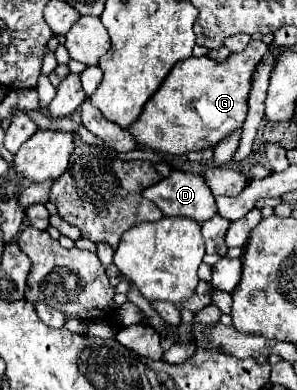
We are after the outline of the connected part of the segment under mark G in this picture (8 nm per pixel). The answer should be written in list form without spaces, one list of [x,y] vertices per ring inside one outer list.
[[[251,40],[245,50],[229,56],[225,64],[217,64],[207,56],[191,56],[177,62],[161,88],[147,100],[141,116],[127,130],[135,136],[137,144],[175,156],[215,146],[229,136],[229,132],[243,126],[251,90],[251,72],[267,50],[269,46],[265,42]]]

